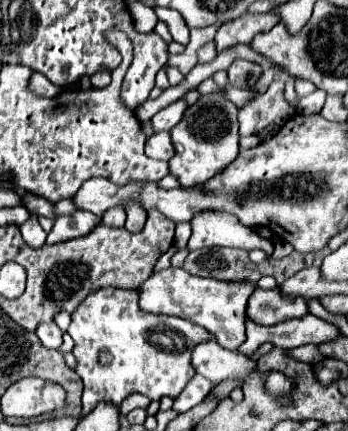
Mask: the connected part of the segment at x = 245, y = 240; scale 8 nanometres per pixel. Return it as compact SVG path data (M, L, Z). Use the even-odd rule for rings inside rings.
M204 211L192 219L192 237L188 241L188 249L194 251L202 247L262 249L266 257L270 257L274 251L268 239L240 225L240 221L234 215L220 211Z

